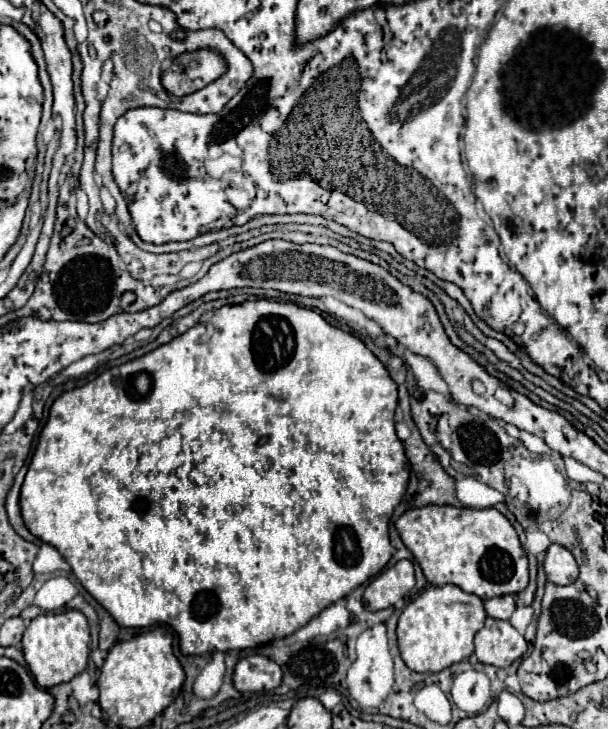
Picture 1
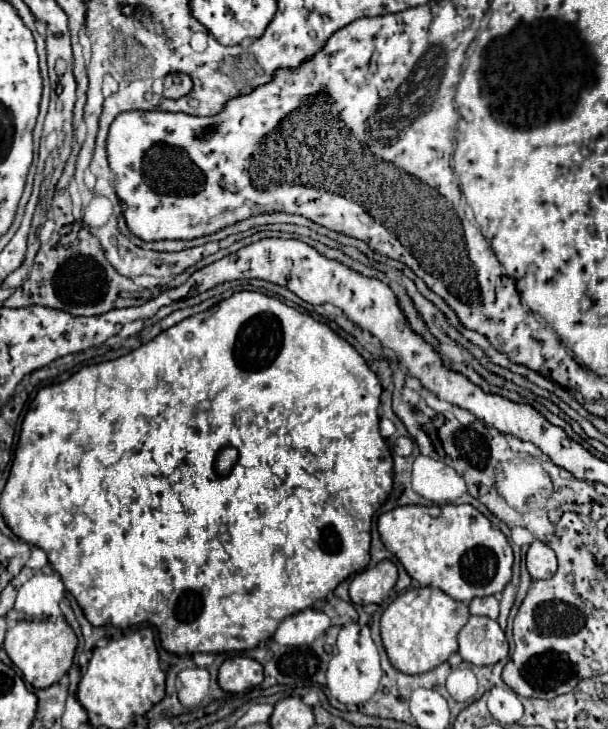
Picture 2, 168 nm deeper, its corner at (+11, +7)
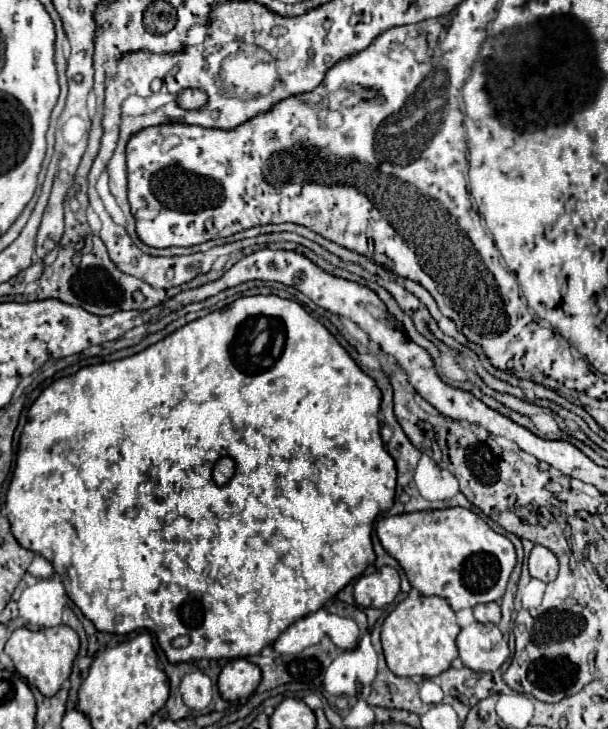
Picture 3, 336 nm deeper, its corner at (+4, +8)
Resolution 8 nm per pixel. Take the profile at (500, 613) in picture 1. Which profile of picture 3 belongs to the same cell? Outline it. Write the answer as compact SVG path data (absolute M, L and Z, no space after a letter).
M488 602L488 604L478 604L474 606L474 618L478 622L492 622L492 624L498 624L500 622L500 606L496 602Z

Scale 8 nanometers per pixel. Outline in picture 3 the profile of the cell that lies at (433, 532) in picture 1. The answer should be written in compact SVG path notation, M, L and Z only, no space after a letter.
M460 506L386 516L378 522L376 534L384 550L404 568L412 588L424 596L446 598L454 610L502 598L516 566L514 544L494 532L476 512Z

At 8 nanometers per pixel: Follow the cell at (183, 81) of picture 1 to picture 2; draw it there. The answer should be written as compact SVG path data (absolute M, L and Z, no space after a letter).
M173 73L169 77L165 77L165 89L163 89L163 97L167 99L179 99L185 97L193 87L193 81L189 75L181 75L181 73Z

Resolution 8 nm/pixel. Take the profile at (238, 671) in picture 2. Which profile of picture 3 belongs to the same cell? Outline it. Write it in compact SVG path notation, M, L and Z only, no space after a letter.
M246 658L230 660L218 678L218 690L226 700L238 700L250 696L262 680L262 672Z

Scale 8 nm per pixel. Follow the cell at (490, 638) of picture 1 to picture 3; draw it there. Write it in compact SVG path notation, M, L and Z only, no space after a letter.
M472 622L456 638L460 660L476 672L494 672L508 658L510 648L496 624Z

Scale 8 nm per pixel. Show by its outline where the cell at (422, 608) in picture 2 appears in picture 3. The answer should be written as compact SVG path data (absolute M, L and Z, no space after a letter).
M442 596L404 598L382 624L382 648L388 668L396 676L438 676L458 658L456 636L460 632L456 612Z

